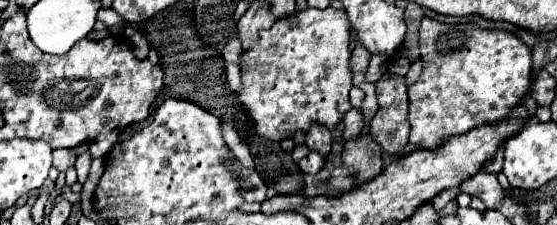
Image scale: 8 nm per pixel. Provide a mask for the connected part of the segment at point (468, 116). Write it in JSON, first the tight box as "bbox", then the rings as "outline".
{"bbox":[408,17,532,149],"outline":[[[424,17],[420,25],[420,51],[422,51],[422,73],[414,85],[408,87],[410,95],[410,143],[416,147],[436,149],[444,139],[452,135],[468,133],[482,123],[494,123],[504,119],[512,107],[516,107],[530,91],[532,77],[532,53],[512,33],[506,31],[484,31],[470,23],[446,25]]]}

